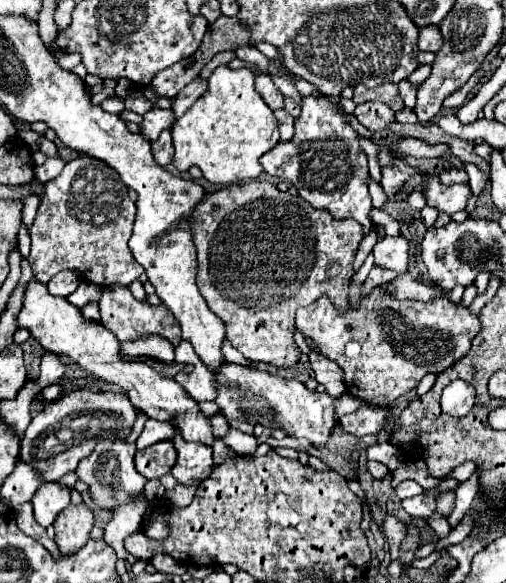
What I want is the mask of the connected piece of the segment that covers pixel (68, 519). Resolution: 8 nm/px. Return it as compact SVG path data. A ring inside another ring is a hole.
M70 503L64 511L58 513L58 519L54 521L58 549L62 553L74 553L74 549L80 549L88 541L92 525L94 515L86 503Z

